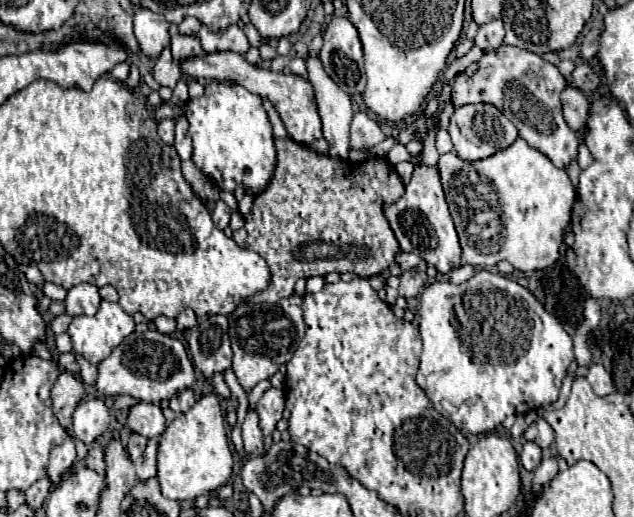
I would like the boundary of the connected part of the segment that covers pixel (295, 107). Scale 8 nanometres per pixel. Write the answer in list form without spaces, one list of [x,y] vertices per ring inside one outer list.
[[[216,51],[216,53],[204,53],[202,57],[188,57],[182,61],[176,61],[180,71],[184,75],[190,75],[194,79],[218,79],[218,81],[234,81],[240,83],[242,87],[246,87],[248,91],[260,95],[263,100],[268,100],[274,109],[278,111],[288,135],[304,145],[314,143],[316,139],[322,137],[322,125],[320,125],[320,117],[318,117],[318,109],[316,109],[316,101],[314,101],[314,91],[312,85],[302,79],[300,75],[294,73],[274,73],[268,69],[260,69],[252,63],[248,63],[242,55],[232,53],[232,51]]]

